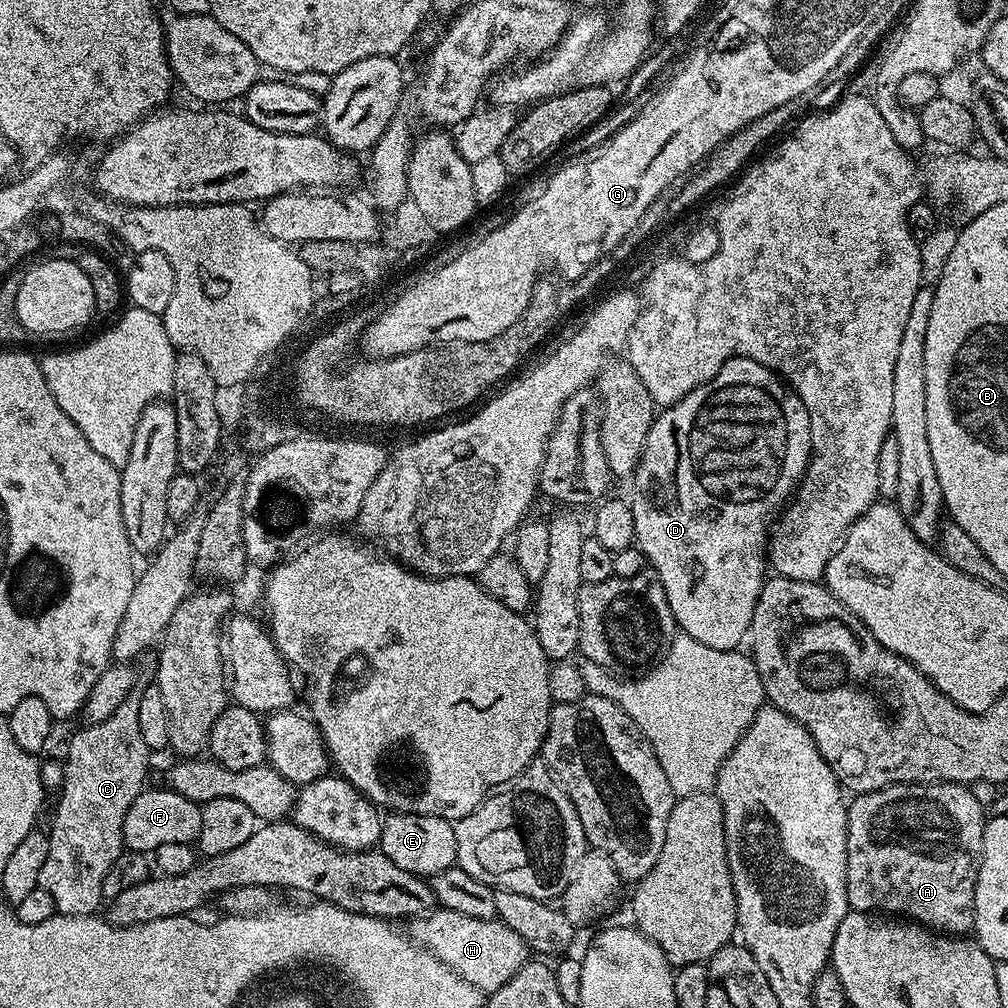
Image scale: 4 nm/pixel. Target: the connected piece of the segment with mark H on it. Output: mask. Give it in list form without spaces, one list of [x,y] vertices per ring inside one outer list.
[[[440,908],[413,919],[411,924],[410,936],[415,943],[485,994],[494,993],[510,982],[510,978],[514,978],[518,969],[530,959],[527,942],[499,919],[466,918],[466,914]]]

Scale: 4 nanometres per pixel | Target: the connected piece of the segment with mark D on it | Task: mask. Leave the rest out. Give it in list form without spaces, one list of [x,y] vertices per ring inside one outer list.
[[[735,356],[733,360],[724,363],[722,370],[718,370],[718,374],[710,378],[710,382],[698,386],[690,394],[686,394],[686,398],[665,407],[661,412],[664,413],[661,416],[659,413],[653,419],[650,432],[646,434],[644,453],[636,463],[636,471],[630,477],[633,488],[630,503],[634,510],[636,544],[644,552],[645,561],[650,565],[651,571],[657,572],[660,576],[662,586],[666,590],[666,602],[670,602],[670,610],[674,614],[679,631],[706,646],[714,646],[714,650],[730,652],[739,649],[743,640],[745,643],[752,627],[754,606],[758,602],[760,588],[766,579],[764,568],[766,572],[766,549],[770,539],[770,525],[777,519],[778,513],[785,507],[786,501],[799,485],[804,469],[808,466],[808,457],[812,454],[808,411],[803,402],[796,397],[795,392],[791,391],[787,383],[776,373],[750,358]]]

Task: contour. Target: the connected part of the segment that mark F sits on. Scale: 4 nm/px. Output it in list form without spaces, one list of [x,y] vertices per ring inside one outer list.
[[[149,787],[140,792],[138,798],[134,798],[130,810],[126,810],[126,818],[122,822],[122,834],[127,851],[152,854],[155,848],[164,848],[167,844],[190,843],[191,845],[198,840],[202,830],[201,805],[172,791],[171,787],[163,787]]]

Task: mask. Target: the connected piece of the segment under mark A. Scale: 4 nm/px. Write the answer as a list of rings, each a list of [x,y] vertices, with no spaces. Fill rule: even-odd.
[[[891,784],[888,788],[879,788],[877,792],[862,792],[855,797],[856,801],[848,804],[848,861],[846,862],[846,894],[848,906],[853,912],[872,912],[879,910],[884,914],[895,914],[900,918],[922,924],[941,934],[968,934],[973,931],[974,889],[976,875],[980,869],[980,855],[984,841],[984,822],[986,808],[974,798],[971,787],[962,784]]]

